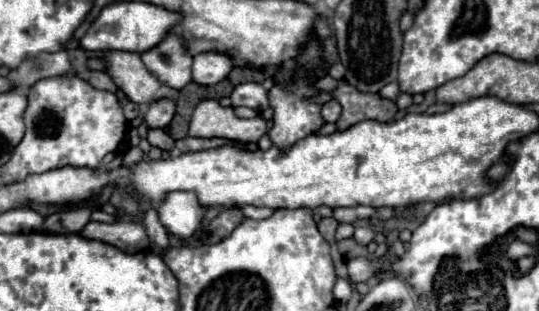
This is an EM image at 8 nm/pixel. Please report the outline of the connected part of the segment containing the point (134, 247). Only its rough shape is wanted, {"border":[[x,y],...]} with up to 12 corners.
{"border":[[89,221],[81,235],[131,253],[149,249],[145,227]]}

